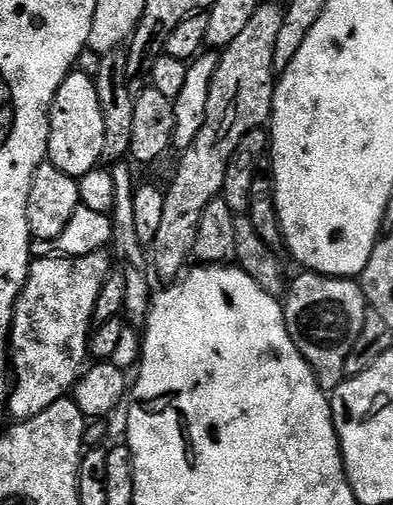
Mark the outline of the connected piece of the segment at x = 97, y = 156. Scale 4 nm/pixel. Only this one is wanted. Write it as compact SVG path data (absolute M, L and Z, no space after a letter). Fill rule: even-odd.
M74 69L59 84L49 113L49 152L47 161L59 172L67 172L72 178L87 176L87 172L102 165L103 156L103 108L99 108L99 92L95 79L82 70Z

